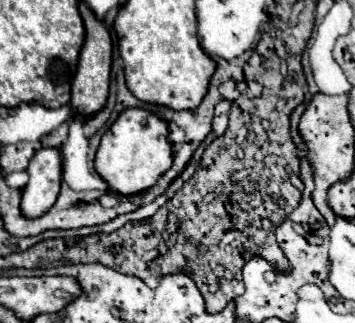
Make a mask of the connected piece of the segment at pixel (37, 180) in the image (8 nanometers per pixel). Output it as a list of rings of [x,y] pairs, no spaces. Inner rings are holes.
[[[58,148],[38,150],[28,166],[30,180],[22,190],[22,214],[28,218],[38,218],[48,212],[62,184],[62,152]]]

